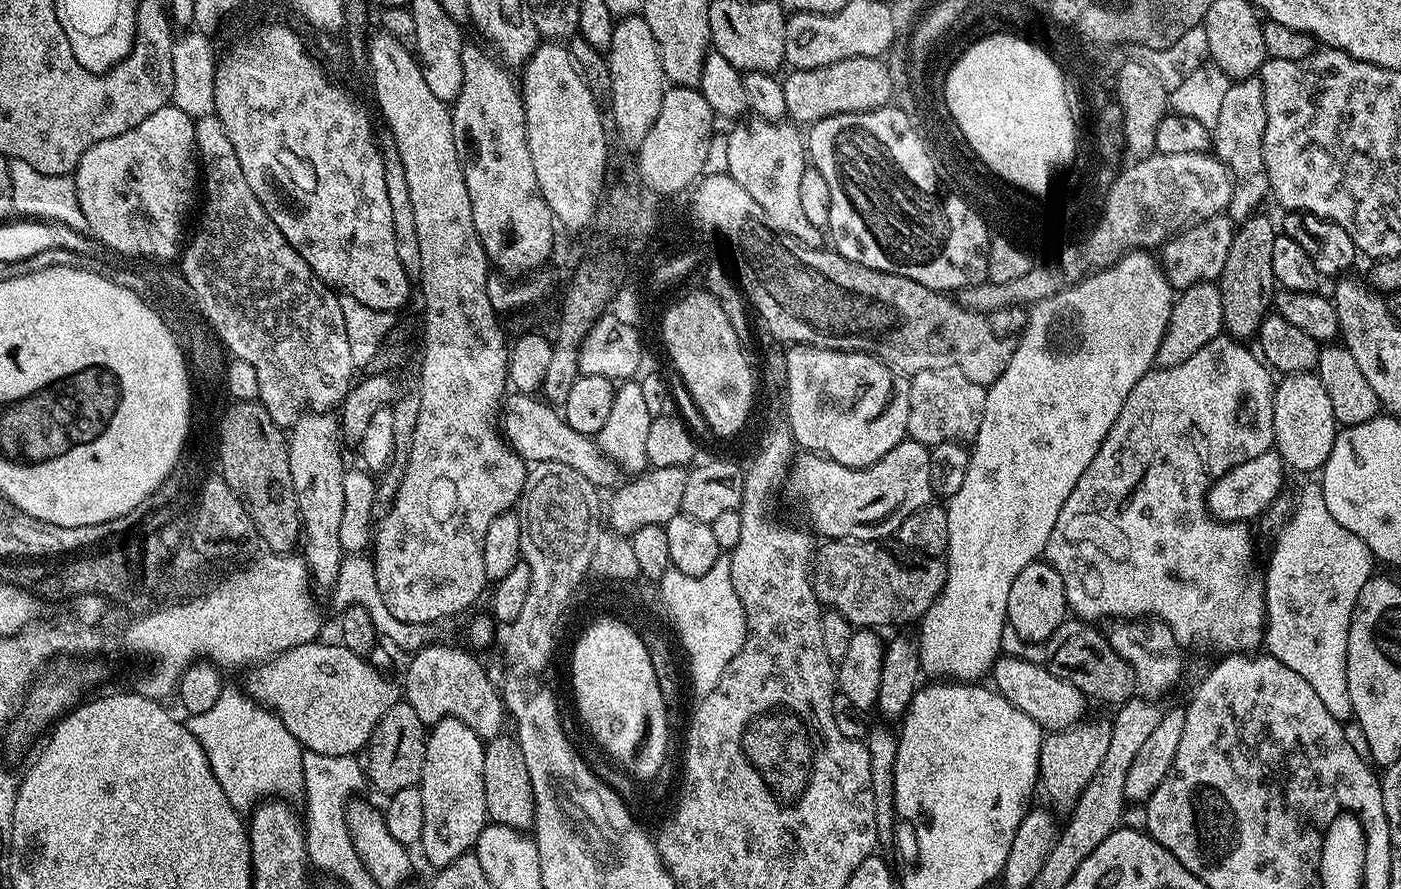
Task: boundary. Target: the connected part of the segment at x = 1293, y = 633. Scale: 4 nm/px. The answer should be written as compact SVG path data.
M1318 486L1308 488L1295 501L1292 517L1287 524L1279 529L1280 538L1276 542L1276 549L1268 562L1268 576L1263 577L1265 606L1267 608L1267 624L1264 626L1263 647L1267 655L1278 658L1285 666L1290 666L1314 689L1322 706L1334 714L1334 718L1341 722L1353 719L1350 690L1346 678L1346 650L1348 649L1348 635L1350 622L1354 614L1354 606L1358 602L1358 590L1374 575L1374 557L1366 542L1358 538L1358 534L1350 534L1346 526L1338 526L1334 522L1334 514L1326 510L1326 498Z

